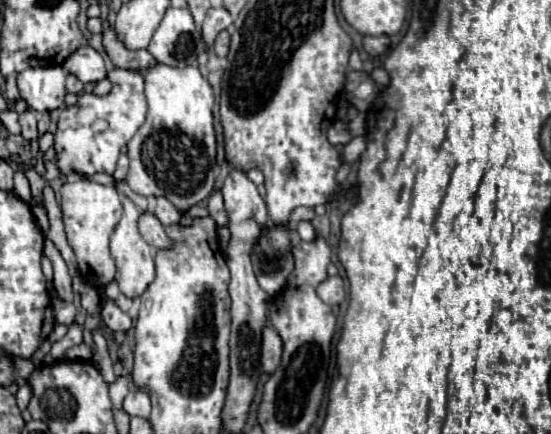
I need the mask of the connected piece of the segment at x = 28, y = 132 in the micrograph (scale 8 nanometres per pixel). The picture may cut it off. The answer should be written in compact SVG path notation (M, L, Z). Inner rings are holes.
M24 111L20 115L20 127L22 127L22 137L24 139L38 139L38 131L36 131L36 117L32 111Z

